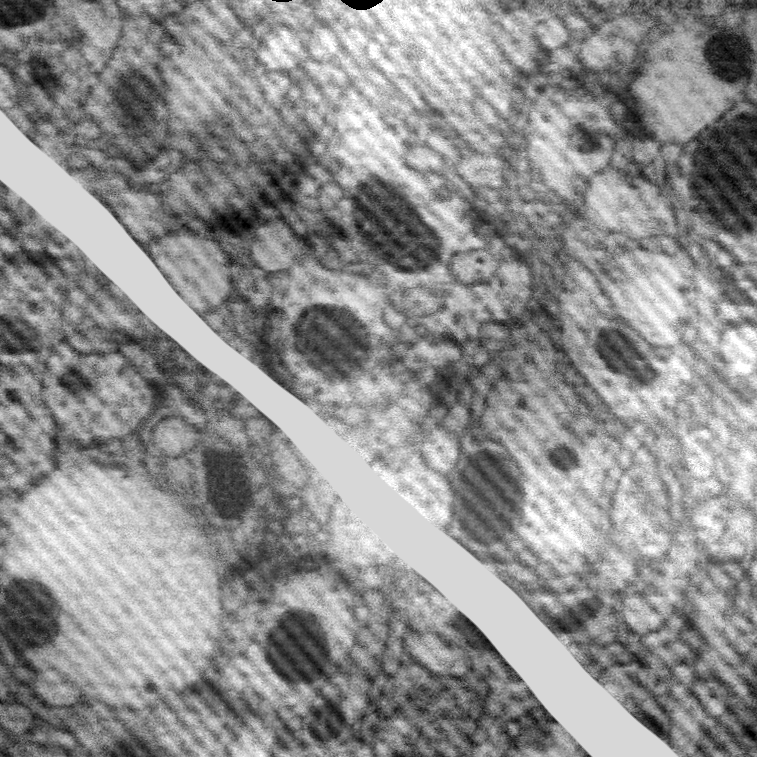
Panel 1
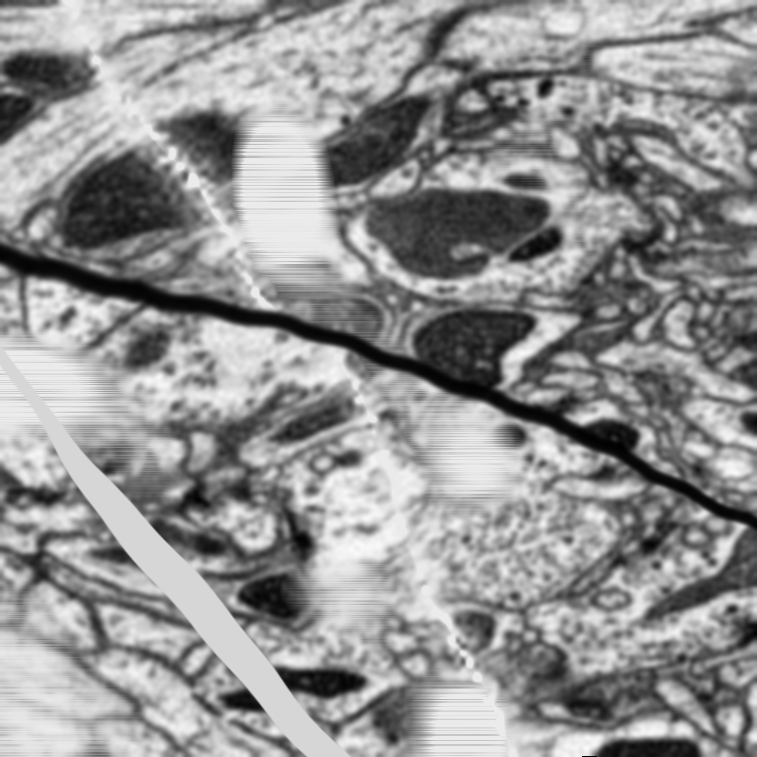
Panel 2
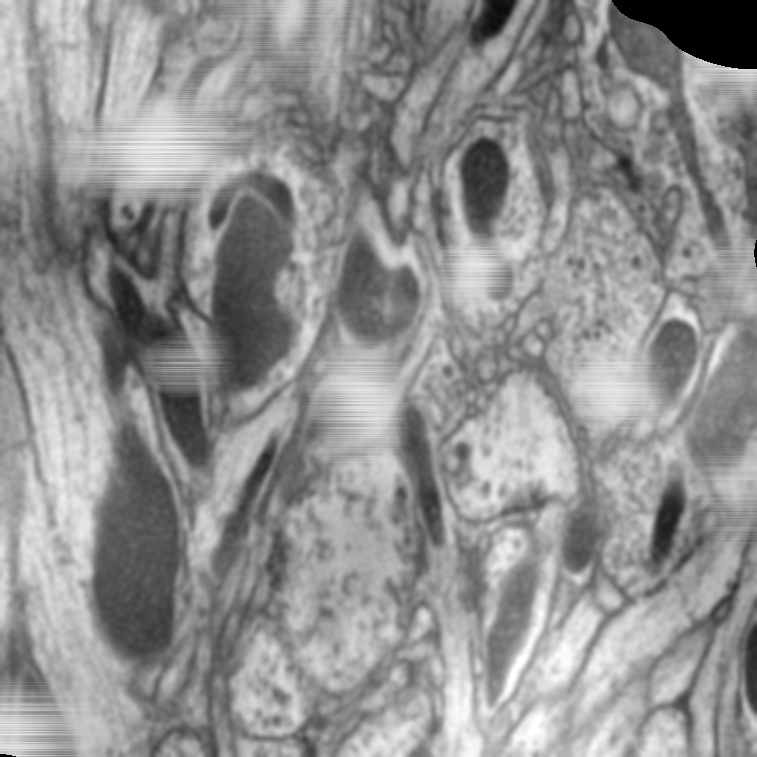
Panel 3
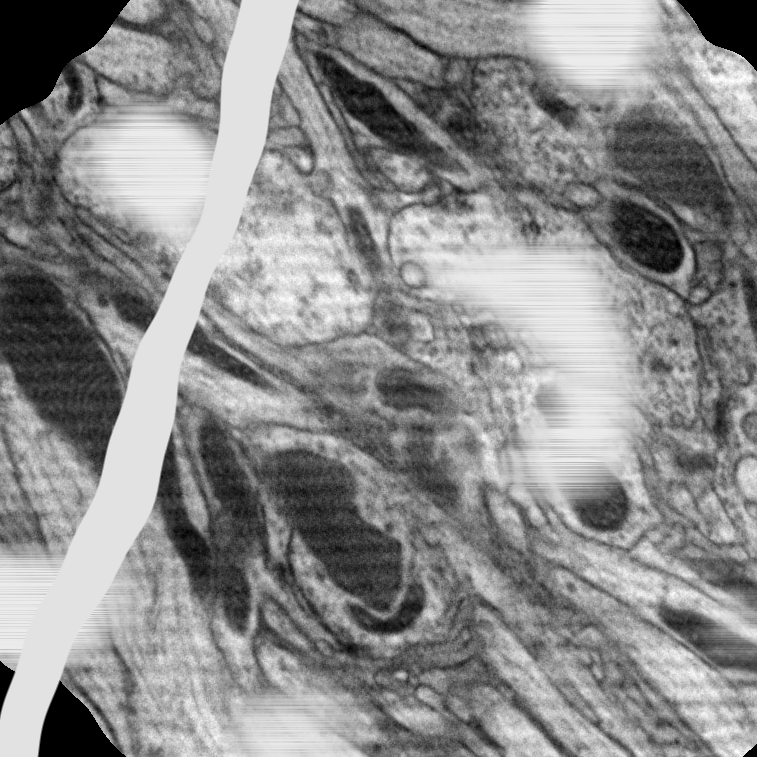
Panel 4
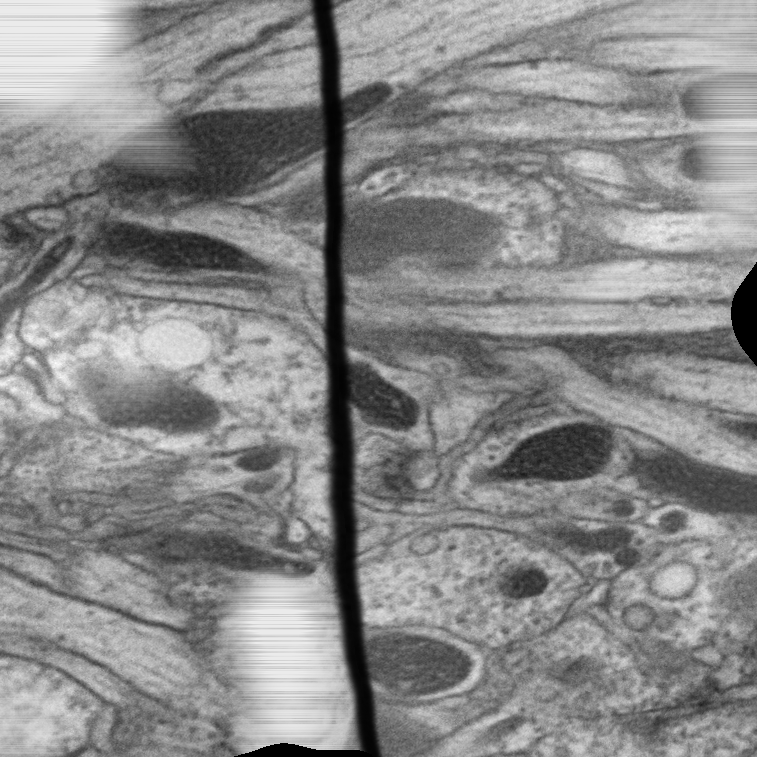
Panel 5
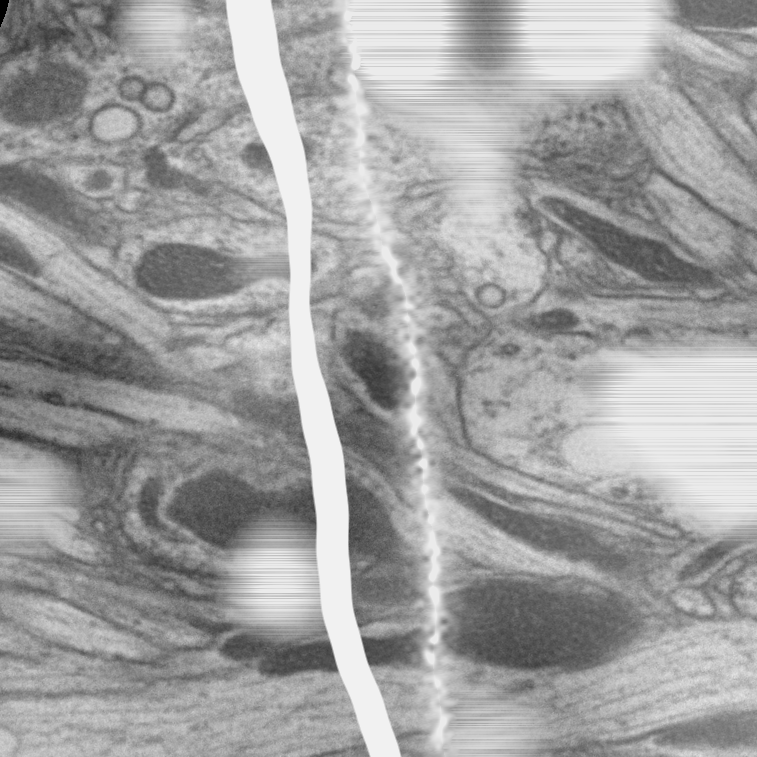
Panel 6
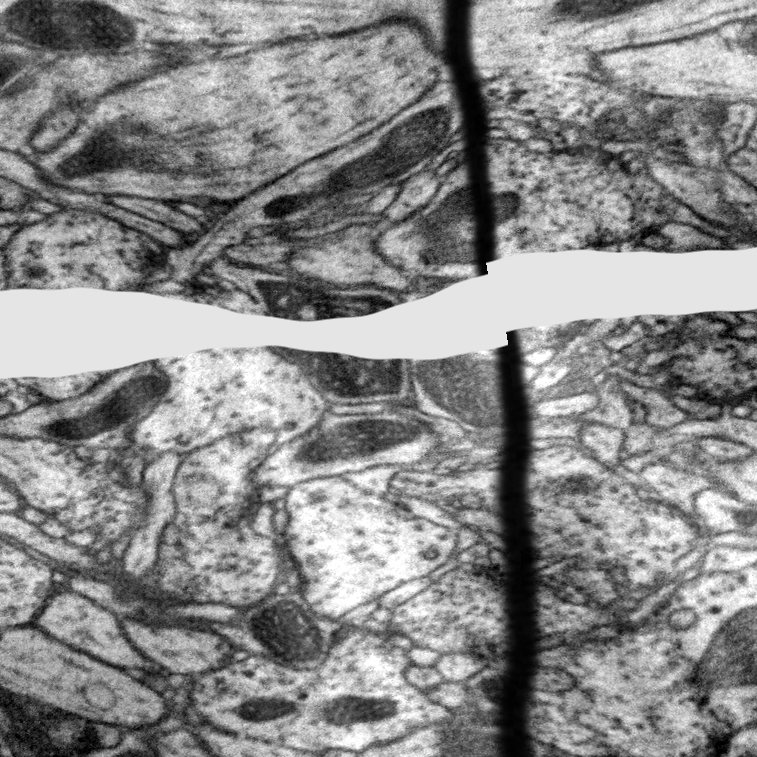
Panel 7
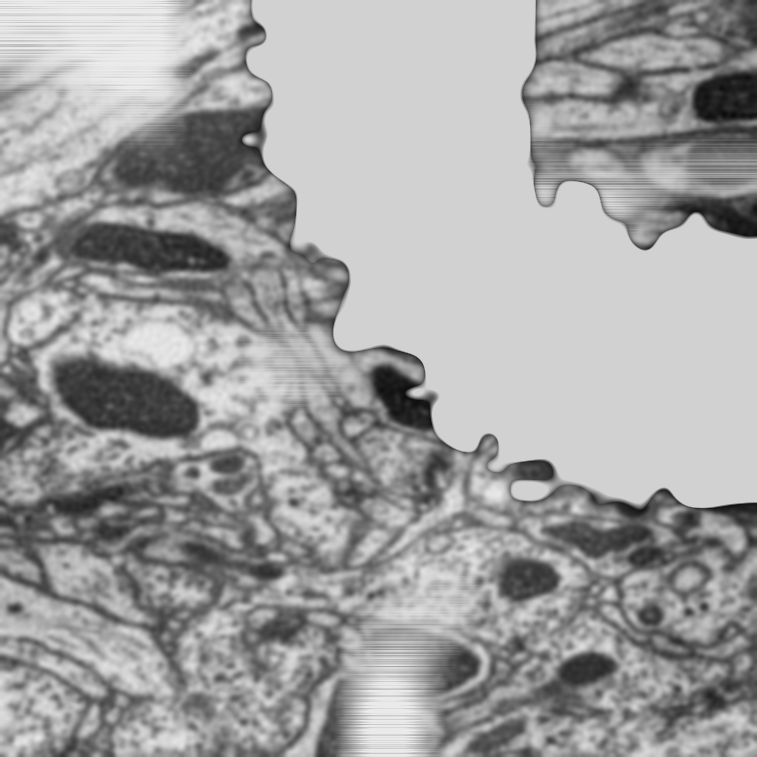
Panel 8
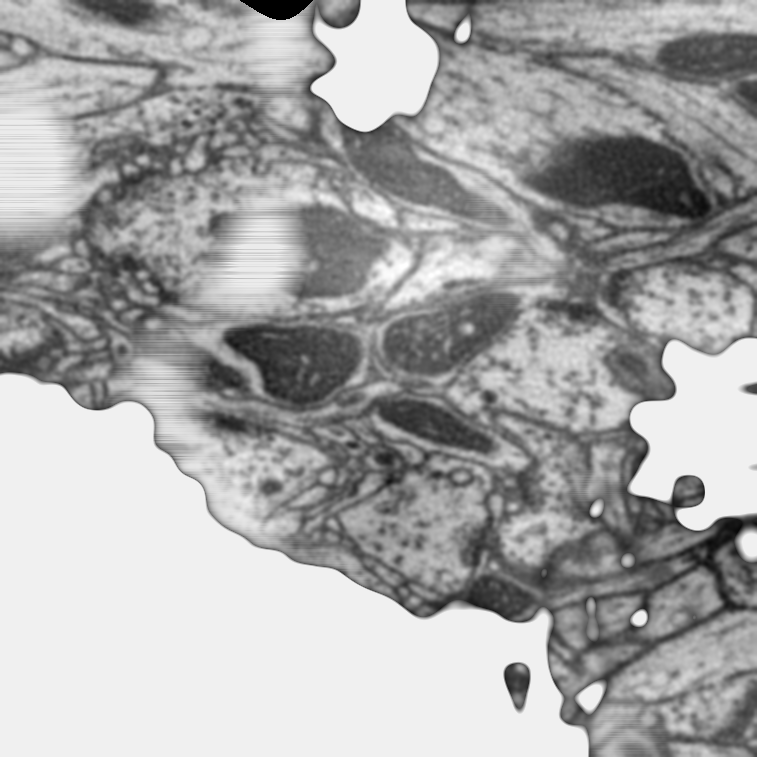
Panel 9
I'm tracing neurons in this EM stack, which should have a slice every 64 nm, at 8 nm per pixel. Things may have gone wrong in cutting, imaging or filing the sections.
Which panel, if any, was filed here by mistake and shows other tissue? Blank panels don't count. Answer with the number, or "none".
1

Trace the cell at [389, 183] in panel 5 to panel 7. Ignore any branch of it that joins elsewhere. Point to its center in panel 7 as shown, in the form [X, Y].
[417, 192]

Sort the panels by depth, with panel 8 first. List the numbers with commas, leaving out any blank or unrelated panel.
8, 5, 6, 4, 3, 2, 9, 7

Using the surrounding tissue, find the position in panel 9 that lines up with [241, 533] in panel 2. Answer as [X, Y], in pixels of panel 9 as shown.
[536, 540]

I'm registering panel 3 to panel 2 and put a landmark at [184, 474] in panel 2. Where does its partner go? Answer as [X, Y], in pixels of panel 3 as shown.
[448, 609]

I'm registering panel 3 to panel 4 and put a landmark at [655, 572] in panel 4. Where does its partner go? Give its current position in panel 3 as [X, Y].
[489, 84]

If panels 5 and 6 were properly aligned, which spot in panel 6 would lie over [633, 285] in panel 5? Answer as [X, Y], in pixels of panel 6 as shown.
[76, 421]

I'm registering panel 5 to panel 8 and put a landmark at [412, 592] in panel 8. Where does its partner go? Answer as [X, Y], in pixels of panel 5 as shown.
[393, 593]

